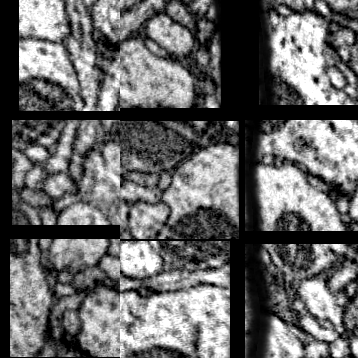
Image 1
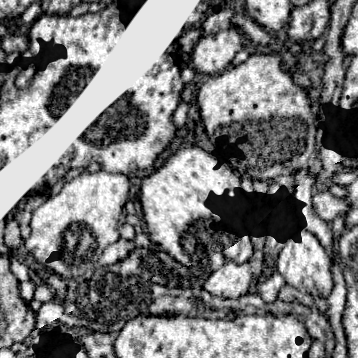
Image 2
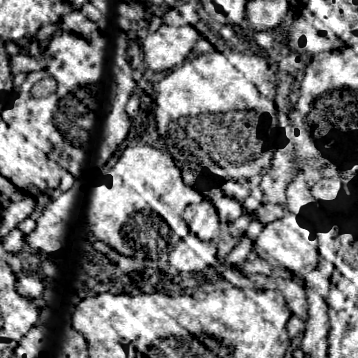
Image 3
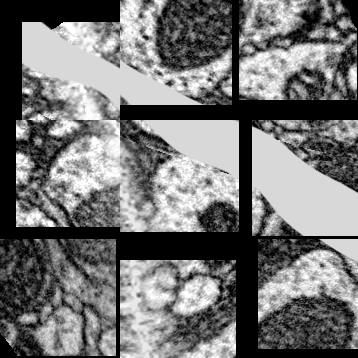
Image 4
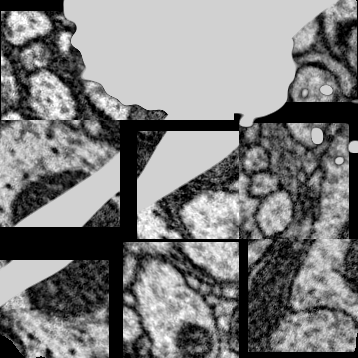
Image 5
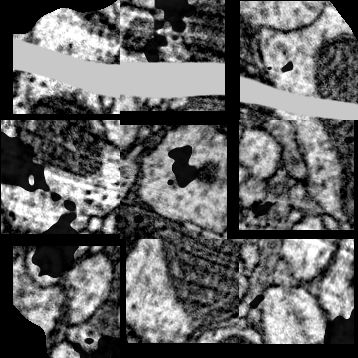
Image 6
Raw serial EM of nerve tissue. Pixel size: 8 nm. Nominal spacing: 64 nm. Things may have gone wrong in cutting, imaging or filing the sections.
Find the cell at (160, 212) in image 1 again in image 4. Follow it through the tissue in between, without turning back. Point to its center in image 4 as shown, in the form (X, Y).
(160, 286)

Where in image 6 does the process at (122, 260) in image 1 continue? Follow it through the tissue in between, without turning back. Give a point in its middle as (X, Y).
(261, 154)

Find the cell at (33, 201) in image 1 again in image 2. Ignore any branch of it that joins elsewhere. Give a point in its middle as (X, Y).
(357, 215)

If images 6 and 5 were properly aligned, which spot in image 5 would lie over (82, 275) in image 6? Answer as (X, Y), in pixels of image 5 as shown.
(46, 109)

